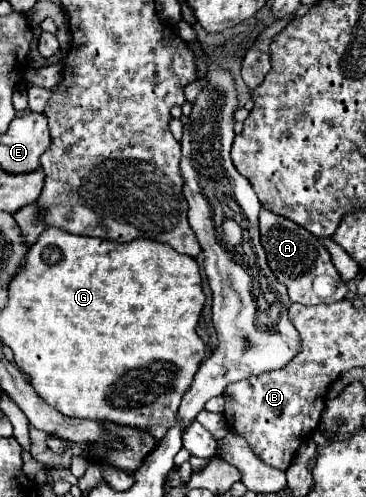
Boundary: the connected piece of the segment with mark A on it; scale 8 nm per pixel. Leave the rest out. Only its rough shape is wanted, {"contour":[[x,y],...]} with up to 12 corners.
{"contour":[[261,209],[261,245],[293,303],[345,299],[319,237]]}

